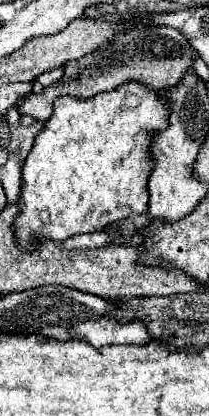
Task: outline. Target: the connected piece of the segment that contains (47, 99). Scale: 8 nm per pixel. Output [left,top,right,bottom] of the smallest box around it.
[19,26,193,122]

